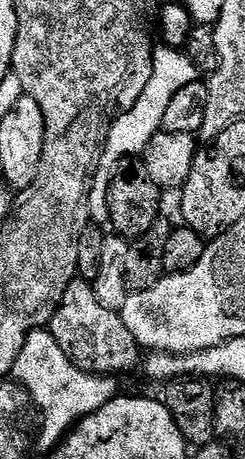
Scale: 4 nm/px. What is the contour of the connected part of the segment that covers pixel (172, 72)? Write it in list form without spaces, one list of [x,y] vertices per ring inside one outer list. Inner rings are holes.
[[[161,44],[152,50],[152,74],[150,83],[146,83],[146,91],[134,103],[129,113],[123,113],[115,123],[108,136],[108,142],[104,148],[104,154],[100,160],[100,170],[92,180],[92,190],[88,200],[88,215],[93,222],[104,223],[108,221],[108,188],[112,182],[112,172],[118,167],[123,157],[135,157],[143,154],[145,147],[154,139],[154,135],[161,132],[166,115],[166,107],[170,107],[170,99],[182,91],[190,83],[198,80],[198,70],[189,59],[187,52],[172,49],[169,45]]]

